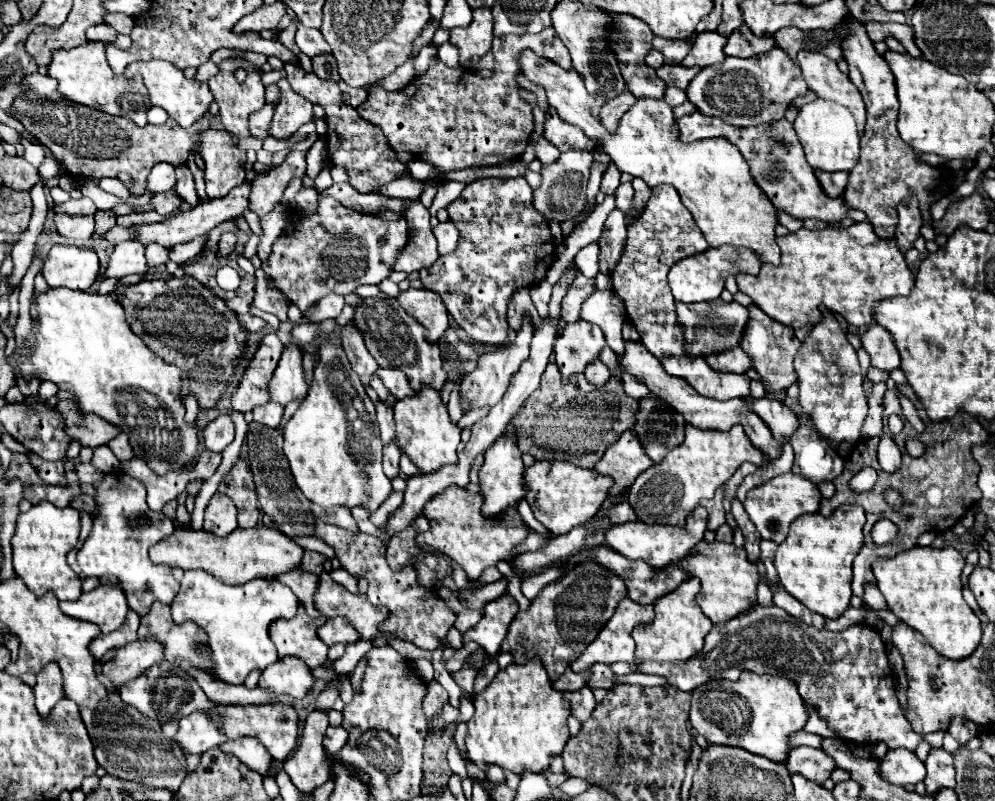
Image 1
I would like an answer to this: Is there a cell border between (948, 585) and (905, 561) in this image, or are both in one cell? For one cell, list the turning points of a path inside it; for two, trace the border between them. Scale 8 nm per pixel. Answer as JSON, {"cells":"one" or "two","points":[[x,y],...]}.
{"cells":"one","points":[[949,583],[926,563]]}

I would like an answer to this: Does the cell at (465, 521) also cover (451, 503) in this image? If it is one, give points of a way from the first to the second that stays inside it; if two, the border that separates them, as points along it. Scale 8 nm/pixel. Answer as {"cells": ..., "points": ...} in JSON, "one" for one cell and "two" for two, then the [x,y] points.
{"cells":"one","points":[[457,511]]}

